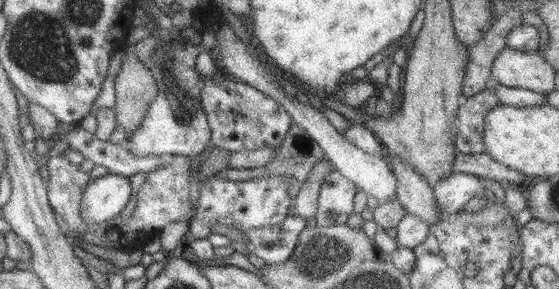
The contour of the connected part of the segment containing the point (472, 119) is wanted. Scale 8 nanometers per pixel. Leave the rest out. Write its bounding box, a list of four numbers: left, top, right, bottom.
[452,88,500,154]

